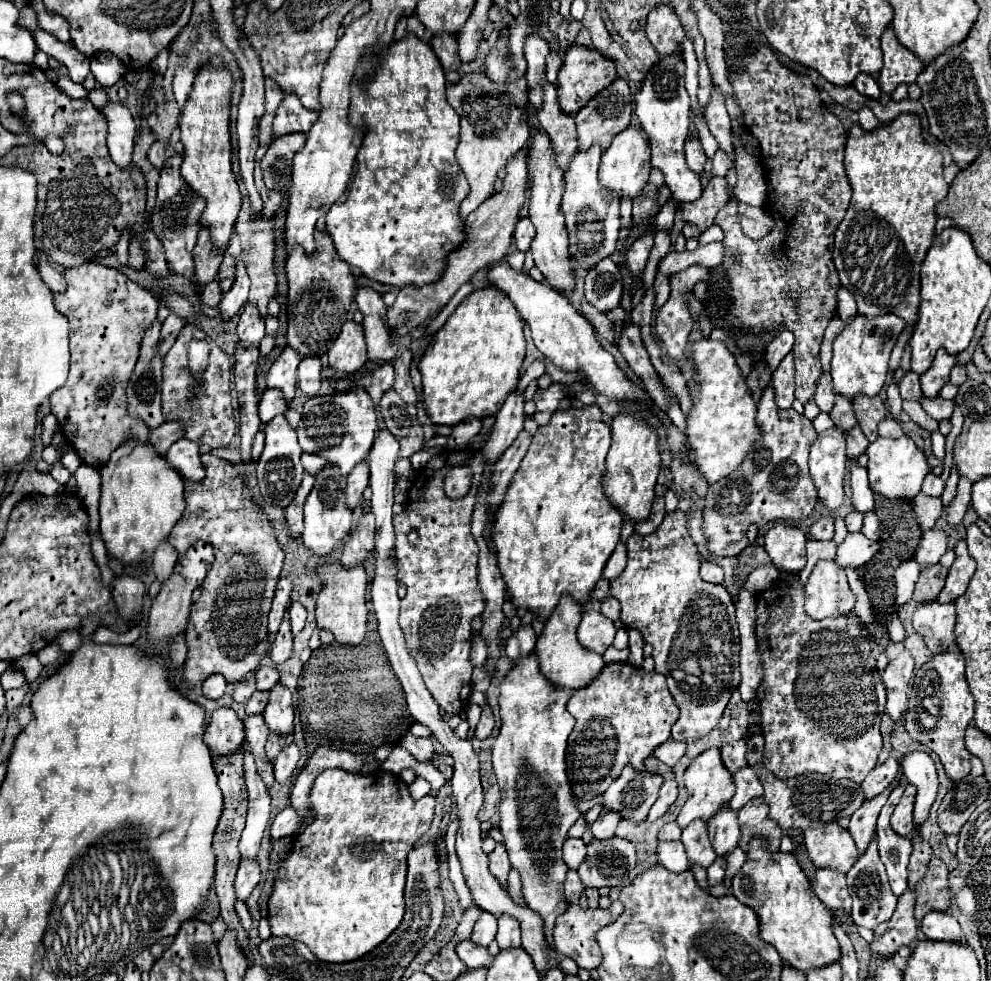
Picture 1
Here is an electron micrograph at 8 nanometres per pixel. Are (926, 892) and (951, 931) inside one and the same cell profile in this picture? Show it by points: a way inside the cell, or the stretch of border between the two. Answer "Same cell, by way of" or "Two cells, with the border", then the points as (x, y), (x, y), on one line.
Two cells, with the border (919, 923), (923, 920), (923, 917), (933, 909), (941, 910), (942, 912), (949, 910)

